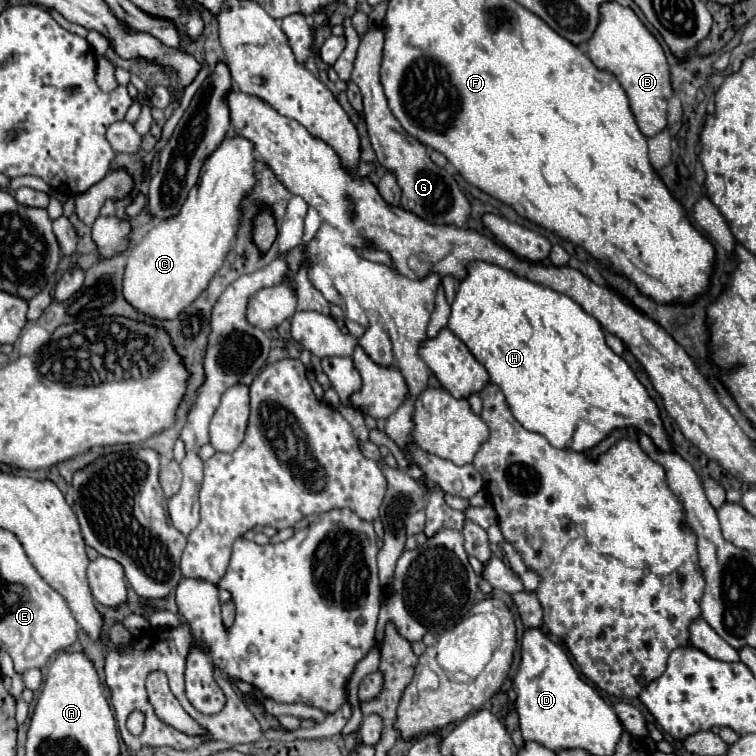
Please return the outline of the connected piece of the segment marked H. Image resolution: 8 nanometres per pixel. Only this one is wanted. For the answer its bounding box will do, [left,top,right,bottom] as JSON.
[448,262,672,452]

